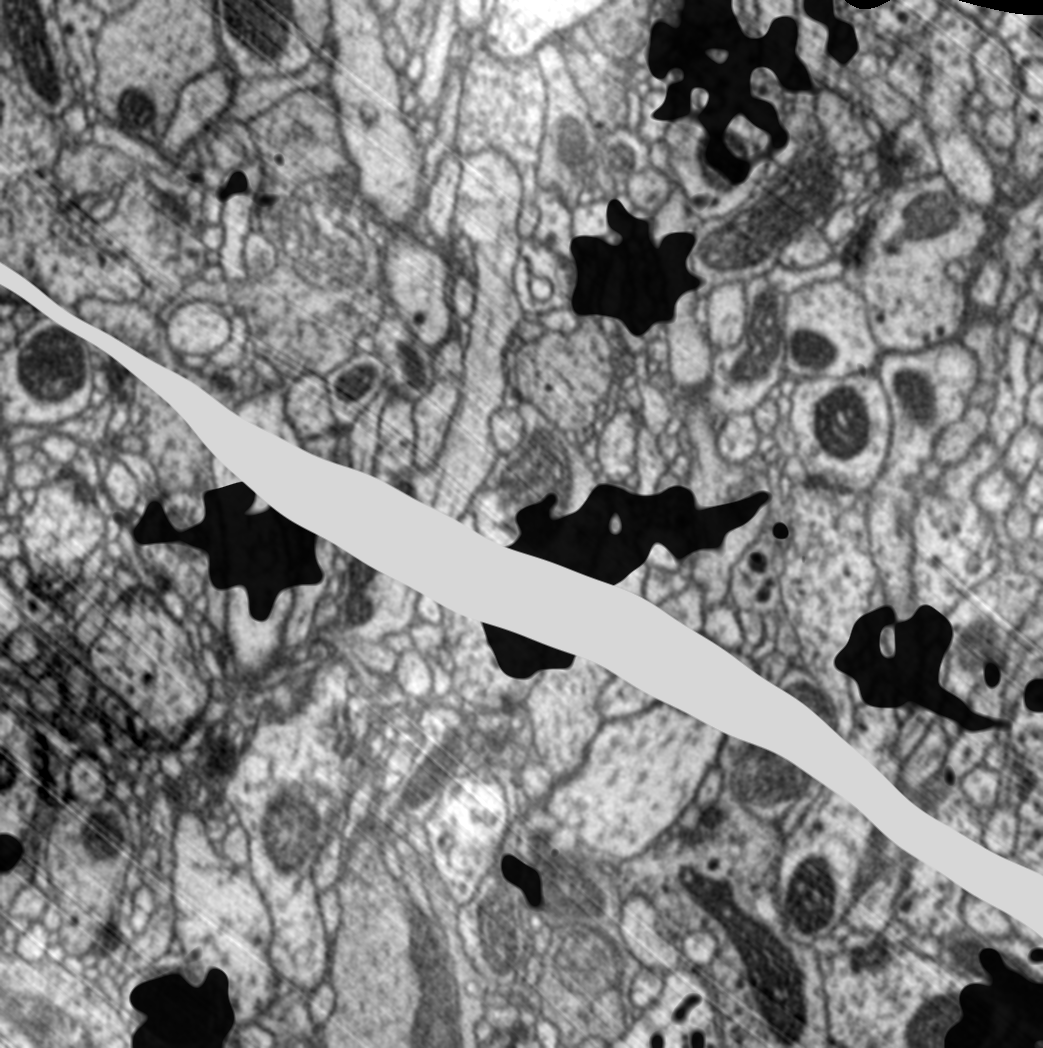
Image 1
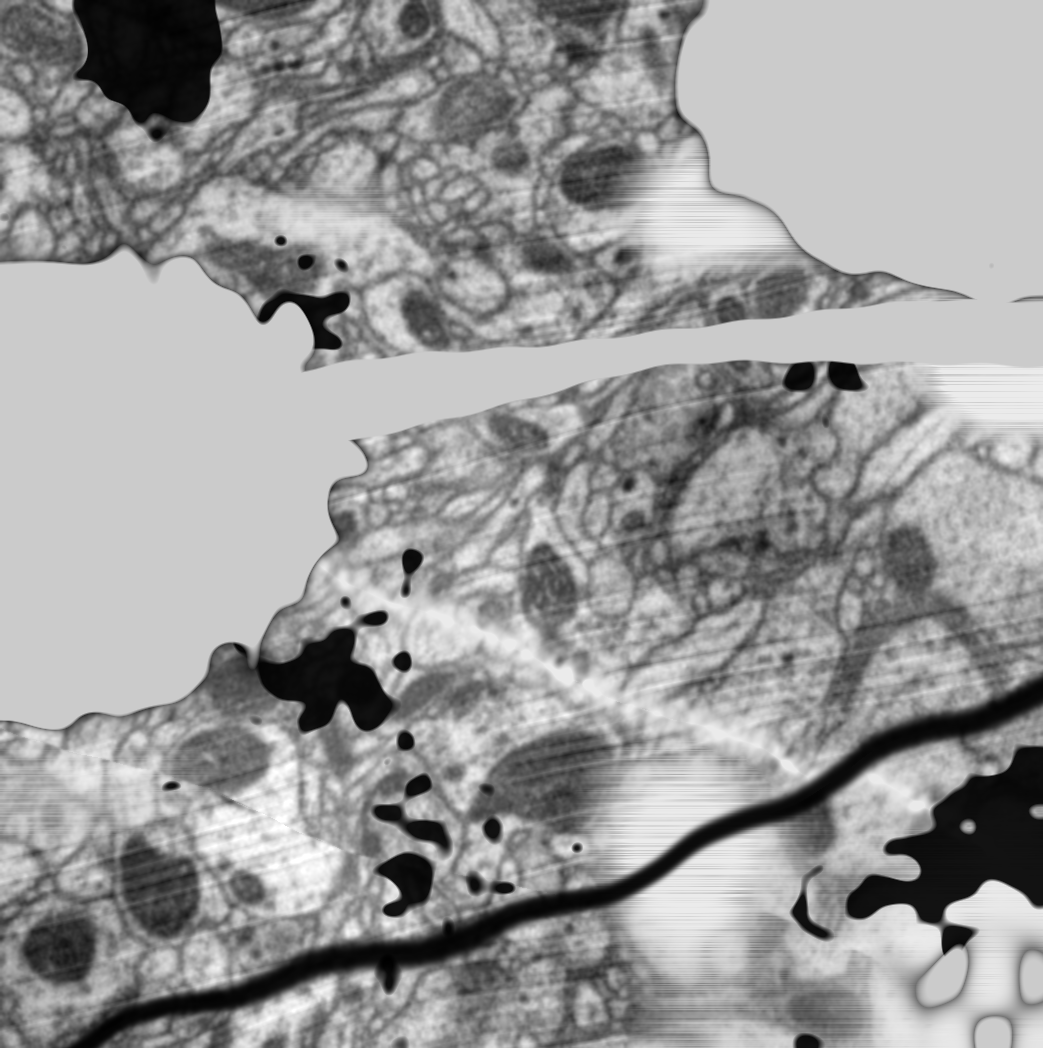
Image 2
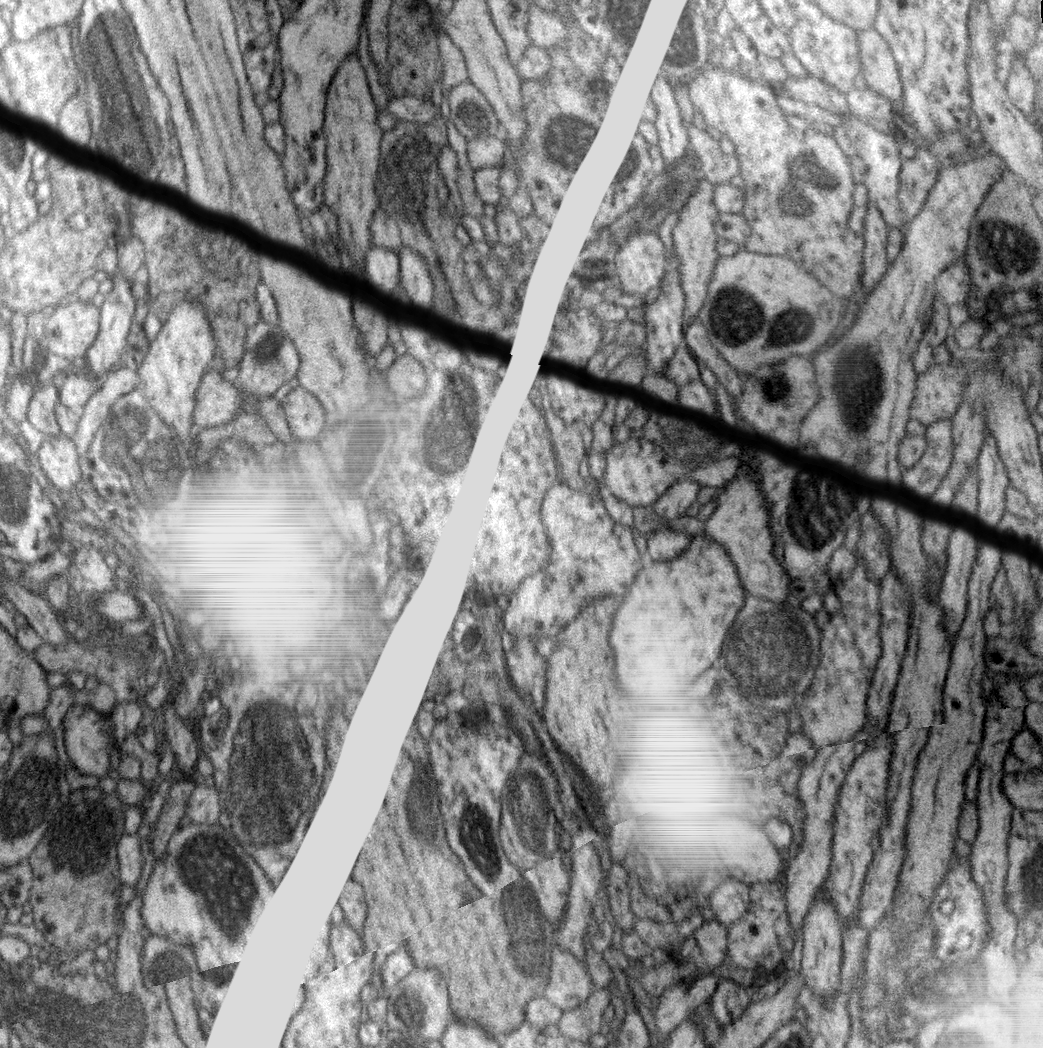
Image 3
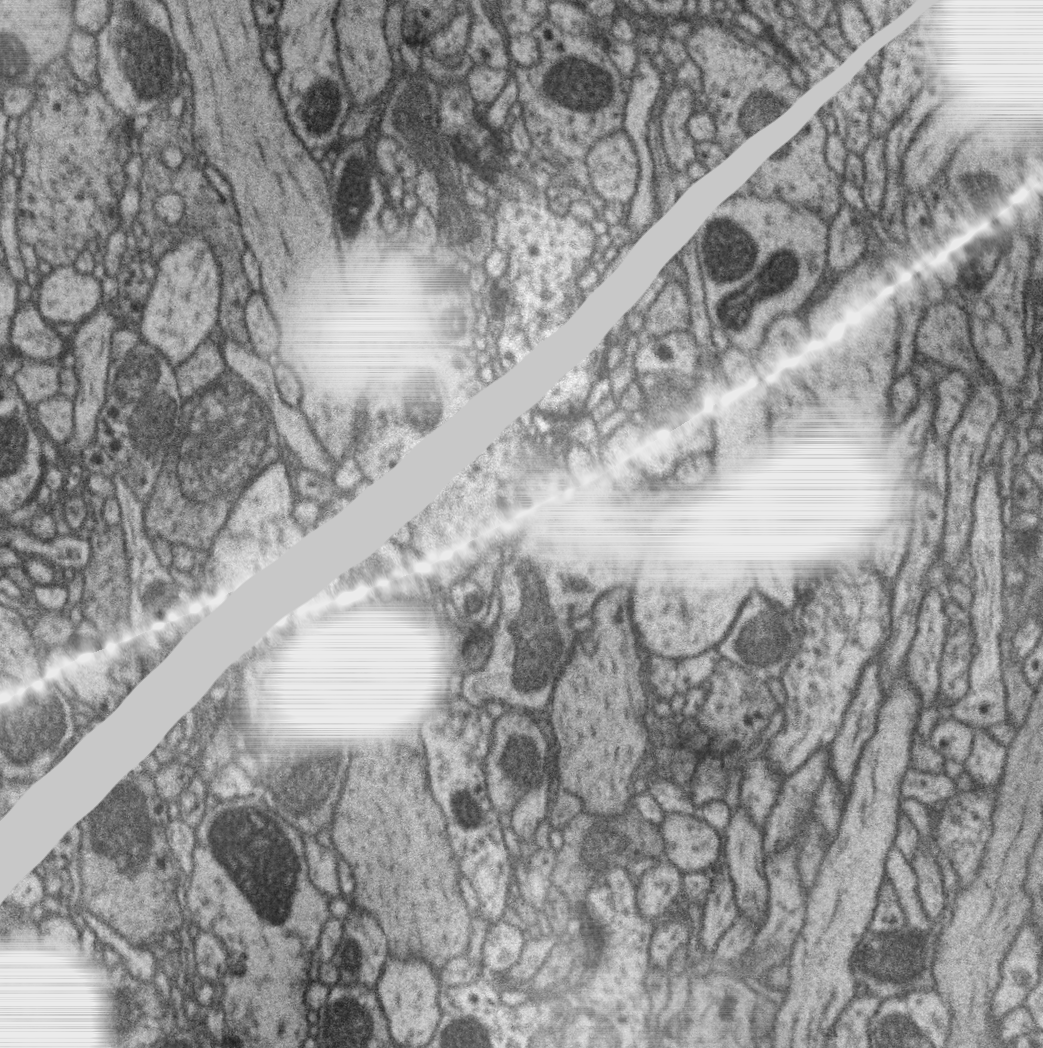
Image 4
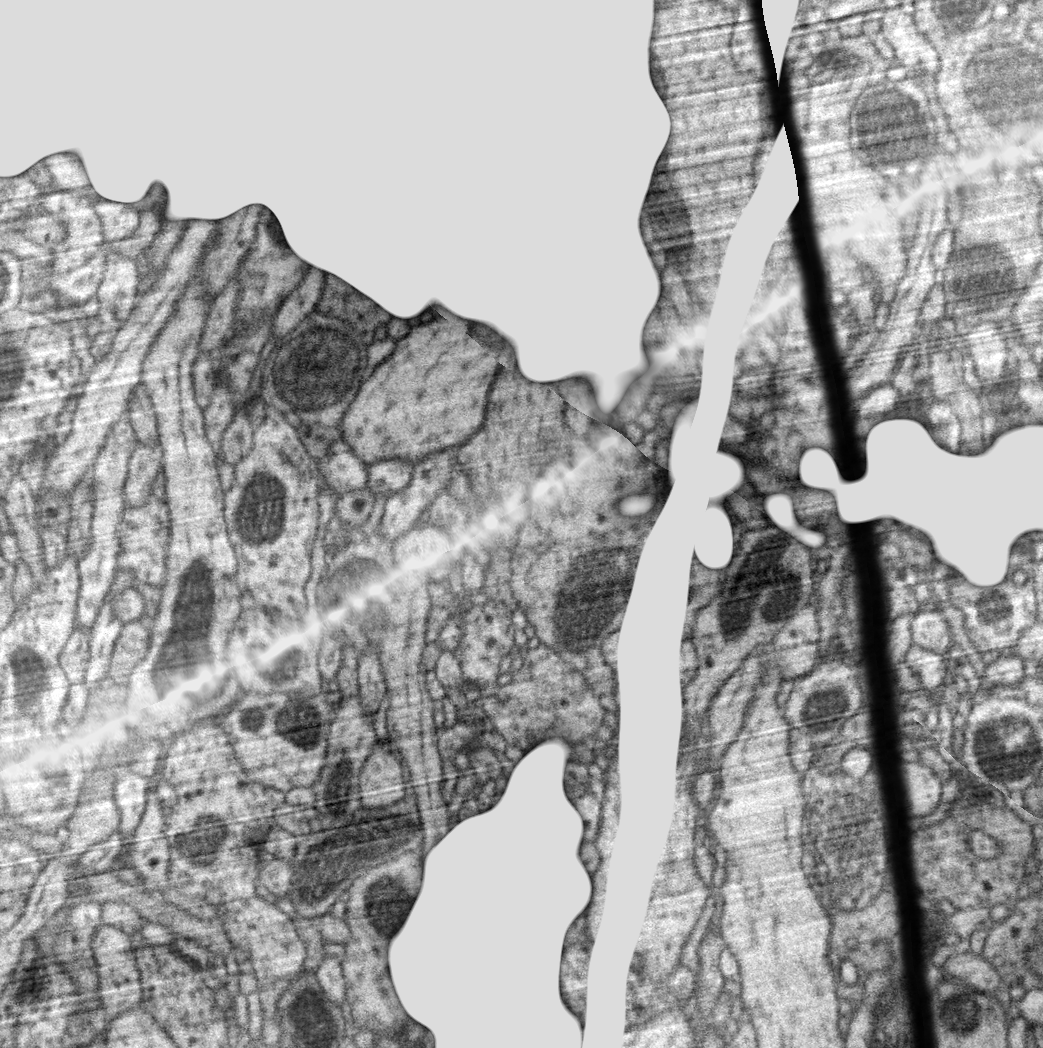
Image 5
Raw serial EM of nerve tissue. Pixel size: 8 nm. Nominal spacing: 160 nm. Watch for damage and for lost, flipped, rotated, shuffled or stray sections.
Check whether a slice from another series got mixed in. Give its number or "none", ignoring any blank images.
2

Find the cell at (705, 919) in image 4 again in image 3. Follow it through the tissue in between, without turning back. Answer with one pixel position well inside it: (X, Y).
(818, 789)

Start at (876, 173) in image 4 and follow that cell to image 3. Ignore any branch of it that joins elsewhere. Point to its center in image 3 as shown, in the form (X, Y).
(919, 176)

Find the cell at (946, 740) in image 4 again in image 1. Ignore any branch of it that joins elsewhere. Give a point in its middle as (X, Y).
(983, 916)

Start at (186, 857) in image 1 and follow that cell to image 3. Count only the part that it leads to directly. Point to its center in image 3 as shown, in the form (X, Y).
(205, 892)

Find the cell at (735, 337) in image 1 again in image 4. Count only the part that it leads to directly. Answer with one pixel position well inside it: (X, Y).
(613, 164)

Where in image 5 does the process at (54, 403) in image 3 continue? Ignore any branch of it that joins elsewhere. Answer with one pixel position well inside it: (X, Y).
(927, 665)

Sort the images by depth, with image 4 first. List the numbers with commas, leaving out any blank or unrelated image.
4, 3, 5, 1

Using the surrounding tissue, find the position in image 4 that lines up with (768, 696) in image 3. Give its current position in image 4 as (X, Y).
(766, 674)

